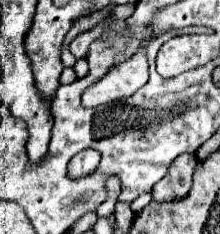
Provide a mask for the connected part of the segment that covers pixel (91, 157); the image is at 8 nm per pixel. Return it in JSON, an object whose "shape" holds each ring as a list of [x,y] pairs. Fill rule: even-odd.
{"shape":[[[83,150],[81,154],[77,154],[71,162],[69,162],[69,176],[71,178],[81,178],[87,174],[93,174],[95,168],[99,166],[99,152],[95,150]]]}

